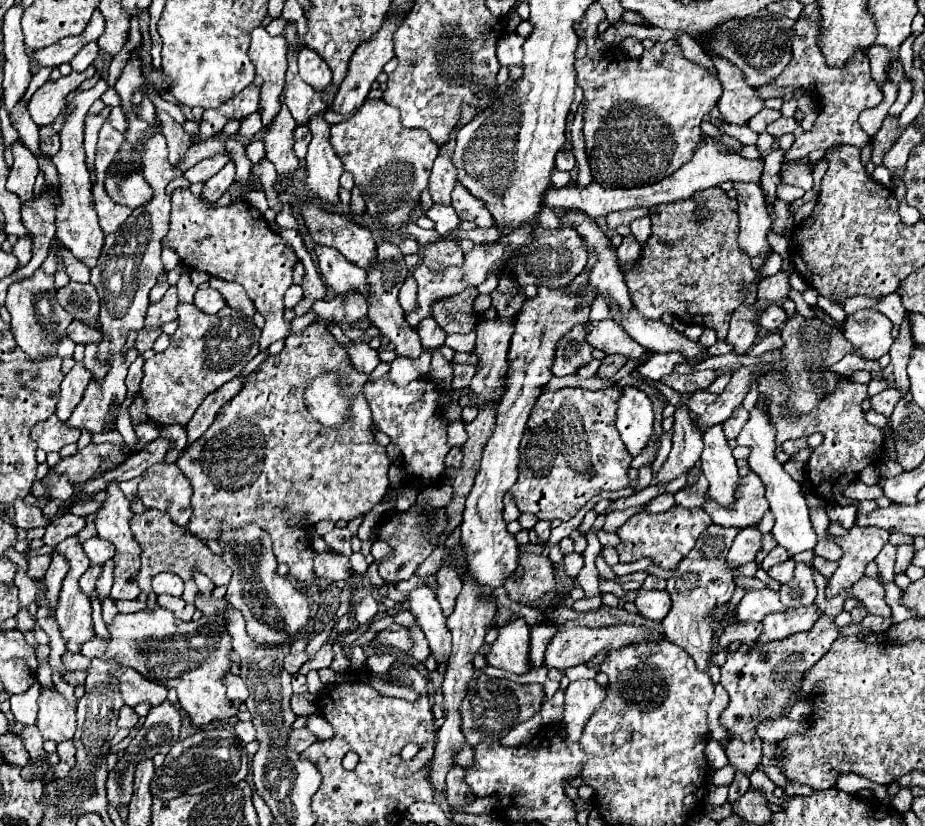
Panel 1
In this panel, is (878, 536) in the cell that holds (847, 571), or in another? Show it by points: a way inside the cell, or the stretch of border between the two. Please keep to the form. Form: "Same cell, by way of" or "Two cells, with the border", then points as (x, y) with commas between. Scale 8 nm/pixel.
Same cell, by way of (856, 548)

